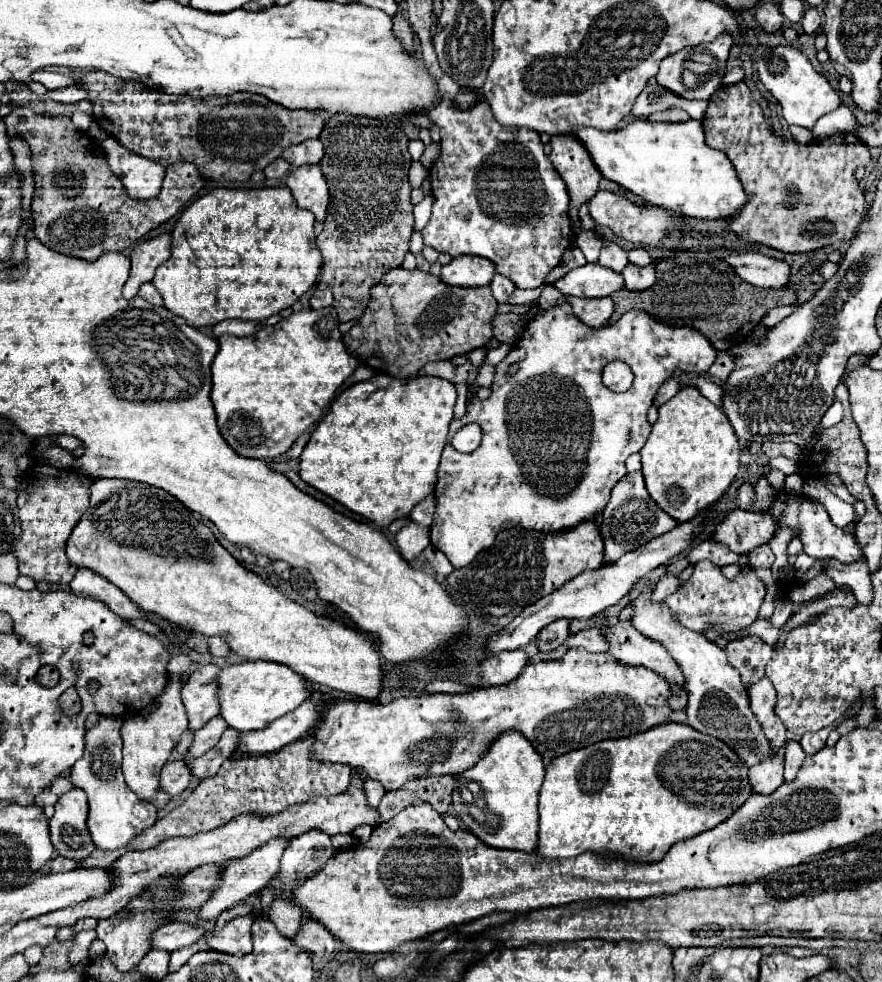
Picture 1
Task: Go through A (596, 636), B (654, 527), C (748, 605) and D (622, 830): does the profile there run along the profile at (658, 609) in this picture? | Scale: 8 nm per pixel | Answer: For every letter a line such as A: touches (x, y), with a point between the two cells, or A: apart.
A: apart
B: apart
C: touches (679, 622)
D: touches (721, 741)

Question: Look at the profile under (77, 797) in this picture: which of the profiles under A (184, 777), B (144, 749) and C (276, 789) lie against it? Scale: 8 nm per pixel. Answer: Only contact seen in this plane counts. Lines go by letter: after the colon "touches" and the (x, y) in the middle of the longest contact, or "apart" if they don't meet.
A: apart
B: apart
C: touches (87, 856)

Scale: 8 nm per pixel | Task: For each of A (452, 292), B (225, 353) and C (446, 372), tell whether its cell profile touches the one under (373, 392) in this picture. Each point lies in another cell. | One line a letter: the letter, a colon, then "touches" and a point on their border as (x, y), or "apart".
A: touches (395, 376)
B: touches (324, 414)
C: touches (436, 377)

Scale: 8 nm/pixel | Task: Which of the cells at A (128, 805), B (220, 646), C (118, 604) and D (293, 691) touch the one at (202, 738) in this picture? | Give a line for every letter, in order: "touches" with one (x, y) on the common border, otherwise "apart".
A: apart
B: apart
C: apart
D: touches (223, 720)

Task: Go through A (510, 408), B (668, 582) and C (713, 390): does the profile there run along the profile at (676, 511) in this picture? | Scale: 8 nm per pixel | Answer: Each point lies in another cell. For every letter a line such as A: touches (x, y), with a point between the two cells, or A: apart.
A: touches (646, 439)
B: apart
C: touches (702, 395)

